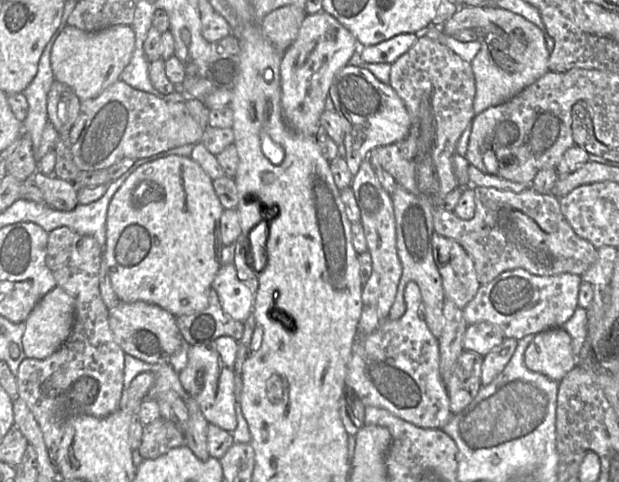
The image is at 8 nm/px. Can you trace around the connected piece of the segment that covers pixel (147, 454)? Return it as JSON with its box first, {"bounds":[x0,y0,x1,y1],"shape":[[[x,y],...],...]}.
{"bounds":[138,417,184,459],"shape":[[[159,417],[143,426],[143,434],[138,451],[143,459],[156,459],[171,449],[184,444],[184,434],[175,424],[163,417]]]}

